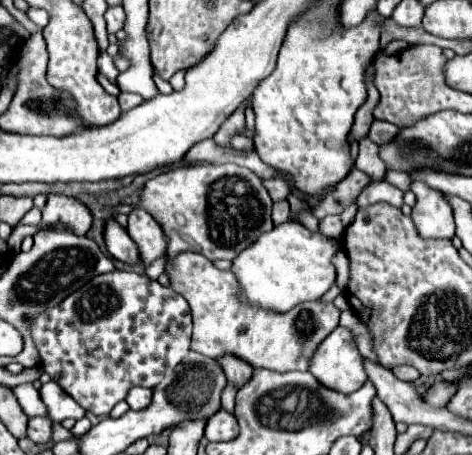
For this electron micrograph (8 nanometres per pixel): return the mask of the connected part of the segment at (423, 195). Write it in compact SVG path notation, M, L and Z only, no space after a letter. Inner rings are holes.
M412 181L410 187L416 195L416 205L412 207L412 219L422 237L455 236L455 224L452 205L448 205L442 191L428 187L422 181Z

